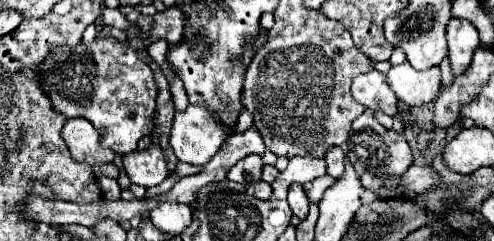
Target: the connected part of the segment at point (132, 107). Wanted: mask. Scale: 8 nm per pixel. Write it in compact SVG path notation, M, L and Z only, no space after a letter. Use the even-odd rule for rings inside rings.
M97 37L91 45L79 43L75 47L57 45L51 53L37 65L39 83L45 97L51 101L55 113L61 113L67 119L83 117L91 121L91 125L99 131L101 145L113 149L119 155L129 155L137 149L141 137L151 135L153 119L155 119L155 99L157 99L157 83L151 67L139 59L137 49L129 41L117 41L115 37Z

